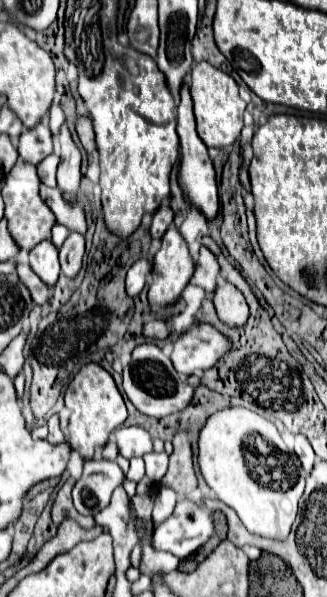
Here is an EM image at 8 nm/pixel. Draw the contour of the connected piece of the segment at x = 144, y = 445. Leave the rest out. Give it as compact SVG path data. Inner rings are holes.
M122 426L114 432L114 436L118 452L128 460L152 452L152 438L142 426Z

